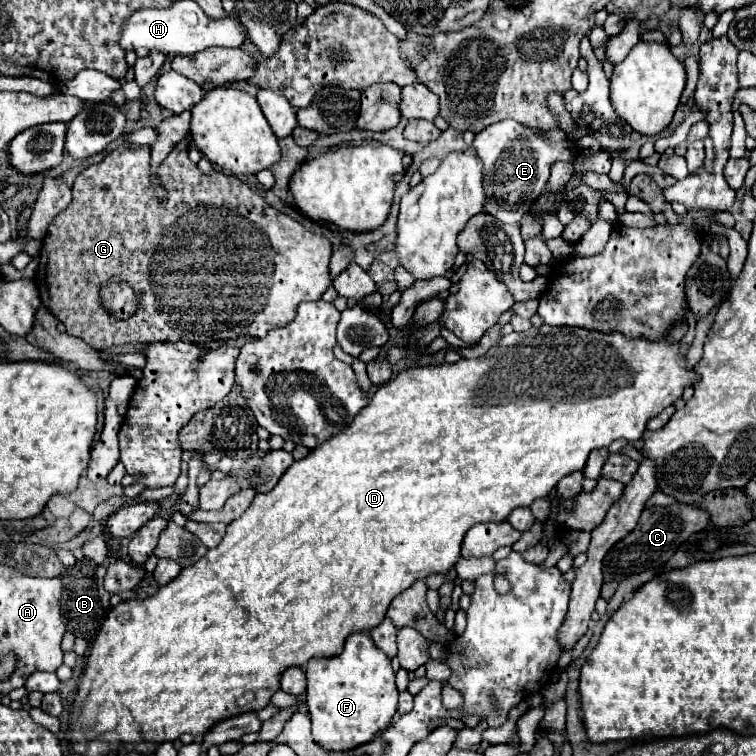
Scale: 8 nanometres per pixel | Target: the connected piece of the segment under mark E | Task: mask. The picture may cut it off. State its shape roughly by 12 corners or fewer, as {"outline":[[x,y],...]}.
{"outline":[[515,120],[475,136],[485,210],[517,224],[545,190],[555,144]]}

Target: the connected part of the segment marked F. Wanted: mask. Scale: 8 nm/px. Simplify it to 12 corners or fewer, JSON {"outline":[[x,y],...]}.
{"outline":[[367,632],[311,658],[313,740],[351,750],[389,728],[391,660]]}

